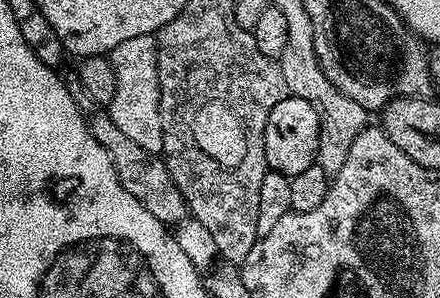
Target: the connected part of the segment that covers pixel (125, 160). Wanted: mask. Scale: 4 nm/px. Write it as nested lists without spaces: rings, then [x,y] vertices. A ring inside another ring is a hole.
[[[98,111],[94,118],[89,118],[88,124],[96,143],[100,143],[100,147],[104,147],[108,155],[112,155],[116,175],[120,175],[120,183],[124,183],[133,197],[140,199],[140,203],[144,203],[144,207],[148,207],[148,211],[152,211],[152,215],[156,215],[156,219],[160,219],[168,227],[176,227],[181,221],[187,220],[184,195],[180,195],[180,187],[176,187],[165,160],[159,154],[144,151],[144,147],[136,147],[136,143],[132,143],[128,135],[122,134],[120,127],[116,127],[116,123],[112,123],[105,112]]]

